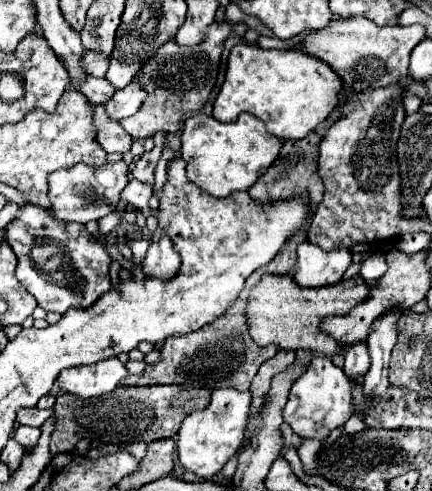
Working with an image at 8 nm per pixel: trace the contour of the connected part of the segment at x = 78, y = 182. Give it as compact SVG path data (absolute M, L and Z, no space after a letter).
M124 160L120 162L108 162L104 166L88 166L88 164L74 164L72 168L56 170L48 176L48 198L52 202L54 218L64 222L80 222L86 224L90 220L100 220L102 216L110 214L118 200L120 192L128 184L128 164Z

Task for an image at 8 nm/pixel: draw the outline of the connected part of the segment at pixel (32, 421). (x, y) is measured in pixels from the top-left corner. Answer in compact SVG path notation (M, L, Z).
M20 408L16 414L18 424L26 426L42 426L52 416L52 410L40 410L40 408Z

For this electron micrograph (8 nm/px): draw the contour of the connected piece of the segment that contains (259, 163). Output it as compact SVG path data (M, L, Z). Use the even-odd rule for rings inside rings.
M242 112L236 122L224 124L208 114L194 114L184 120L180 156L186 162L188 180L202 186L206 192L222 198L236 190L248 190L264 168L278 156L282 140L270 134L256 116Z

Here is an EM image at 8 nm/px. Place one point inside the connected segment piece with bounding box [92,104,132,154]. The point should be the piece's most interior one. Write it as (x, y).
(111, 135)

